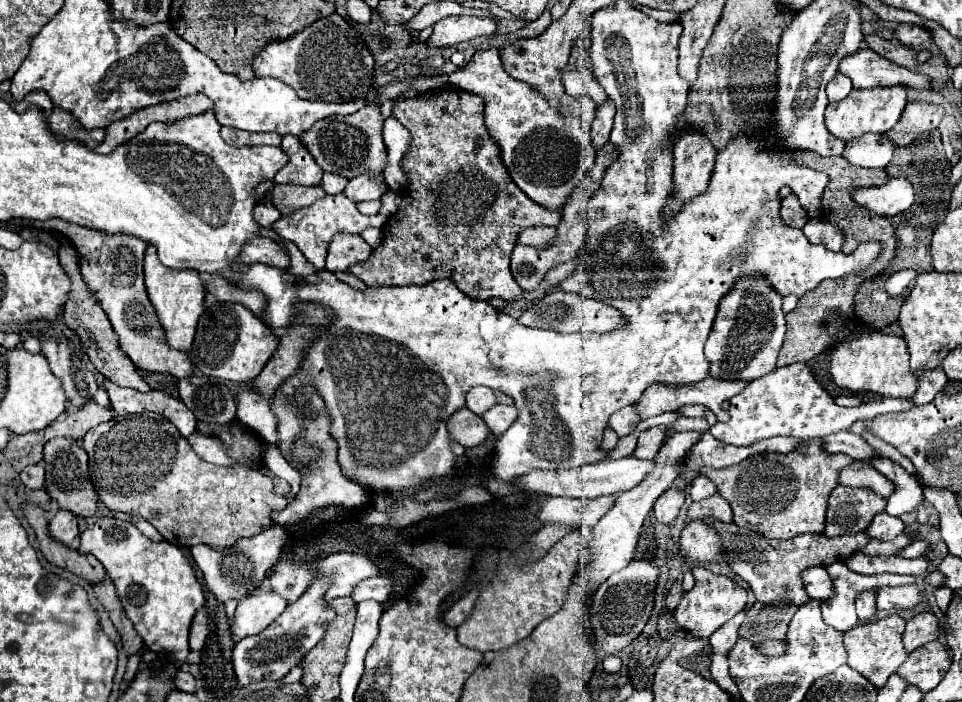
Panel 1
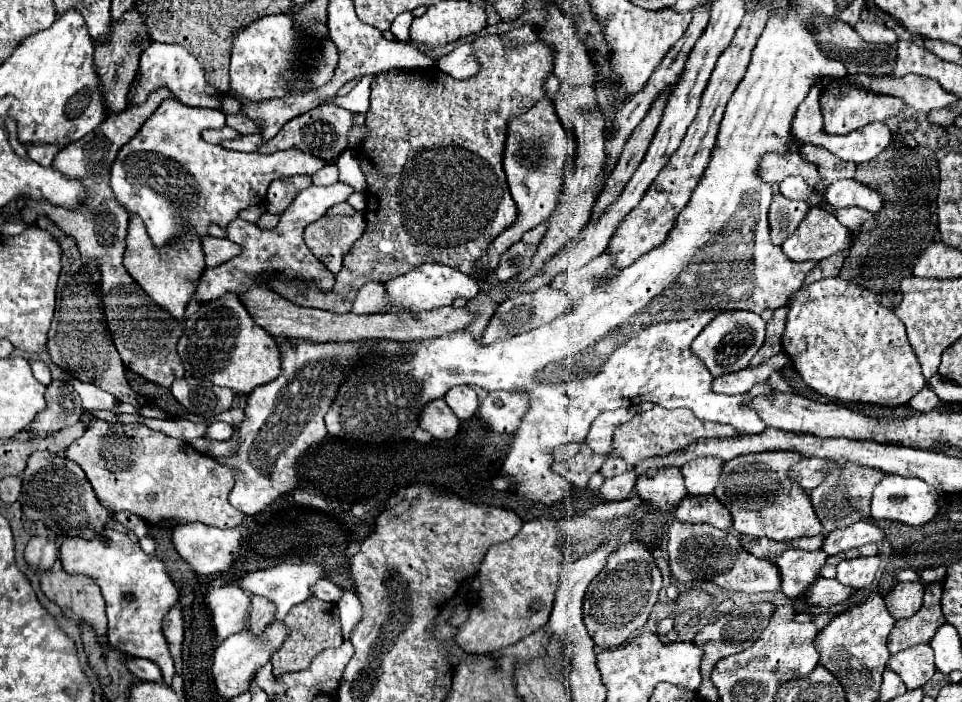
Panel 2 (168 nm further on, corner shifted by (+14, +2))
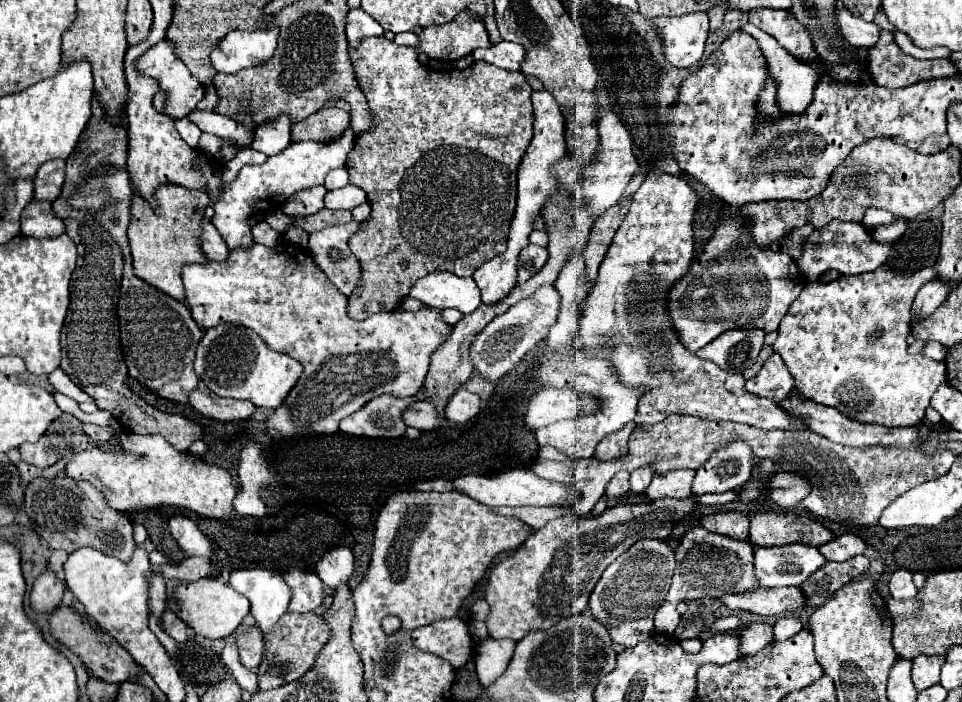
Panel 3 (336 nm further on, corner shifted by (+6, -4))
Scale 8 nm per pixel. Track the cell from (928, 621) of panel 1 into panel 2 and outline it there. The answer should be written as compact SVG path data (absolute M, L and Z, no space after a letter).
M943 581L927 583L923 607L913 617L895 621L895 627L891 629L887 643L891 655L907 647L931 643L937 627L945 623L945 617L941 613L941 593L943 593Z

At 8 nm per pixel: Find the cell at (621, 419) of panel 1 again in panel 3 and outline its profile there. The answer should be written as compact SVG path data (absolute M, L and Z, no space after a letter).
M629 421L621 431L605 435L595 449L595 457L599 461L615 461L623 457L627 453L627 441L633 429L635 429L635 421Z

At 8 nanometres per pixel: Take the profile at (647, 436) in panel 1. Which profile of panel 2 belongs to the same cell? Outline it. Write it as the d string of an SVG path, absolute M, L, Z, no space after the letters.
M609 455L607 461L605 461L605 465L601 467L601 475L603 475L605 479L609 479L609 477L615 477L615 475L619 475L619 473L625 473L627 469L629 469L629 465L627 465L621 457Z

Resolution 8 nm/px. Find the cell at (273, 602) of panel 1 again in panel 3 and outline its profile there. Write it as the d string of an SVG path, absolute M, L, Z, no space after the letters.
M199 579L193 583L179 583L175 587L175 613L197 633L207 639L225 639L237 631L243 619L249 615L249 599L241 597L233 587L221 583L221 579Z

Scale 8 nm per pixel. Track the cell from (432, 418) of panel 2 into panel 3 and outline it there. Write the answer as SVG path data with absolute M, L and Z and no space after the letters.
M417 401L413 403L405 413L403 419L409 427L415 427L419 431L435 431L445 423L445 415L437 411L437 407L431 401Z

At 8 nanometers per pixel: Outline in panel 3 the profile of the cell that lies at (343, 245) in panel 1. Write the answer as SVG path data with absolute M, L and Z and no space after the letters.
M349 221L345 225L333 225L309 235L309 253L313 261L345 295L351 295L361 277L359 261L347 245L359 227L359 221Z

